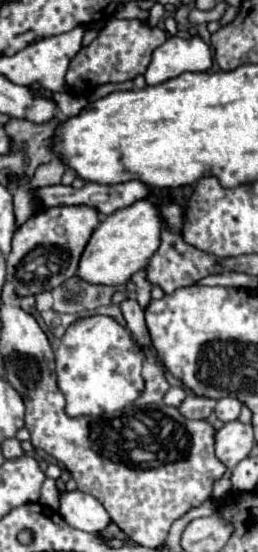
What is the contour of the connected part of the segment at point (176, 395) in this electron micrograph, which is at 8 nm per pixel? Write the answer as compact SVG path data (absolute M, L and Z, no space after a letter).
M171 387L171 389L165 393L163 403L165 403L165 405L171 405L171 407L177 407L185 397L187 397L187 391L185 391L185 389L181 389L181 387Z

